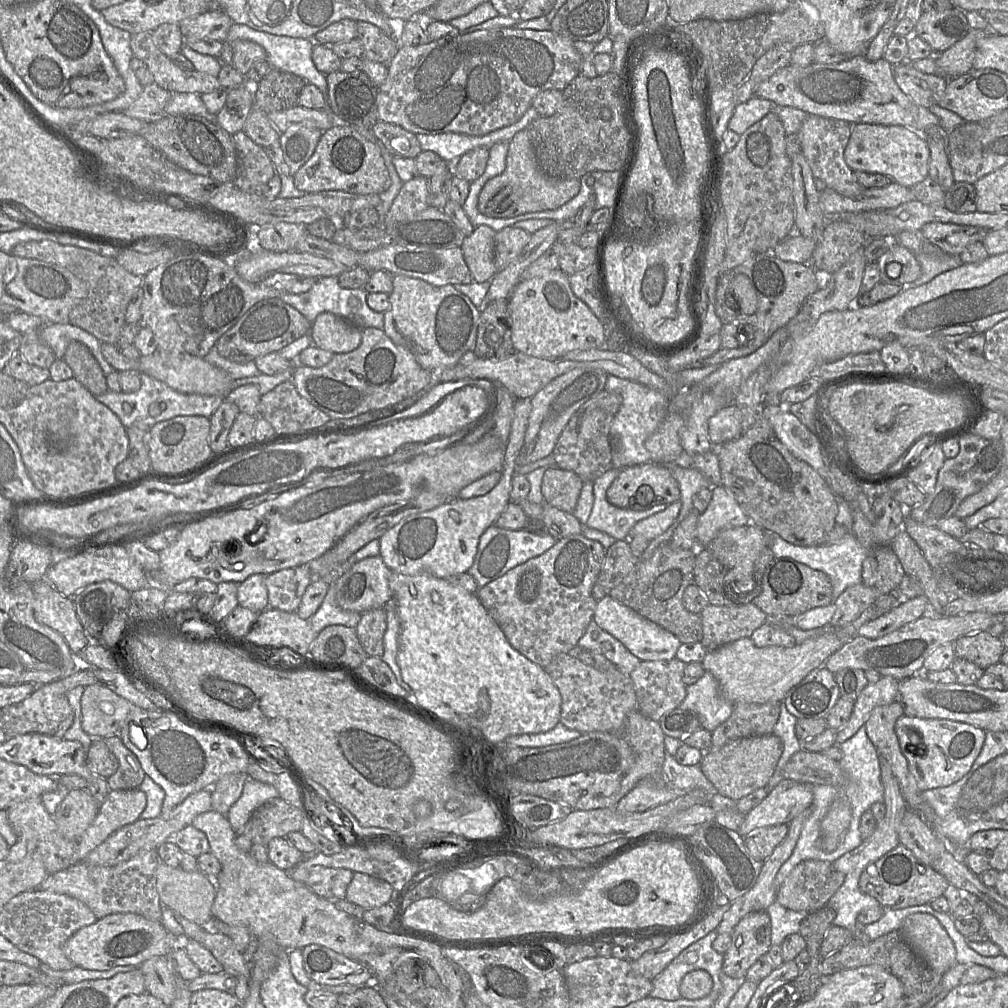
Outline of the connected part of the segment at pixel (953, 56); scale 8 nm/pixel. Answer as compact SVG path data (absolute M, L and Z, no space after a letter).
M971 29L960 41L940 54L936 54L937 73L946 79L956 78L973 69L976 42L989 31Z

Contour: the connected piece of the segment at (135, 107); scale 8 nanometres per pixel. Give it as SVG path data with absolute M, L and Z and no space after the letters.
M153 82L143 88L140 96L125 111L113 113L124 113L145 123L156 122L166 116L165 107L171 95Z

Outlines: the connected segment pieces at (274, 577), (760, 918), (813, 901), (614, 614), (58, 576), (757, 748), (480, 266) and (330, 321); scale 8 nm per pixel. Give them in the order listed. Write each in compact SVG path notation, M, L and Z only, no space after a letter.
M308 564L266 575L268 606L285 612L296 612L306 588L312 581Z
M766 911L745 915L731 933L731 943L723 955L723 972L745 979L748 969L771 947L771 921Z
M804 860L792 869L777 889L776 901L793 911L816 911L827 905L845 876L830 862Z
M609 594L597 602L593 620L601 629L618 639L641 661L670 660L676 658L676 652L682 644L671 632L639 615L631 608L619 603Z
M117 546L91 549L78 555L70 555L50 565L44 579L64 597L72 597L86 586L102 581L116 583L130 593L147 590L154 584L151 583L151 576L136 564L125 547Z
M772 733L735 740L727 743L718 751L708 750L703 753L699 764L702 772L719 795L738 801L756 789L767 785L782 751L780 738Z
M486 225L474 228L472 234L465 236L460 246L466 265L468 266L474 282L482 283L492 279L496 273L494 262L494 237L496 232Z
M330 312L320 313L311 326L313 345L333 354L355 350L362 340L362 329Z

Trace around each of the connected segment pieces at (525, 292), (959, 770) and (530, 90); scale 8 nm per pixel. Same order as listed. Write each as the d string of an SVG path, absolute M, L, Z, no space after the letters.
M559 268L542 276L520 281L508 298L507 310L511 320L511 341L516 352L540 359L556 359L573 350L607 350L601 322L589 307L574 295L569 276Z
M905 714L896 721L895 731L910 773L922 792L952 785L963 778L980 754L986 737L986 731L968 723Z
M496 27L477 30L471 33L460 32L455 37L444 36L438 40L417 46L399 46L395 56L387 65L388 75L384 83L378 87L377 116L379 121L400 126L415 135L435 135L440 133L460 133L471 136L482 136L517 122L531 107L535 96L544 90L565 89L579 74L584 57L575 49L572 40L559 36L551 30L516 29L512 27Z

